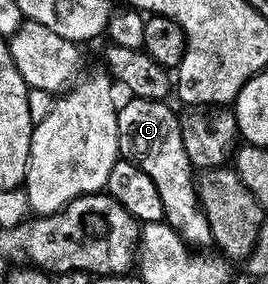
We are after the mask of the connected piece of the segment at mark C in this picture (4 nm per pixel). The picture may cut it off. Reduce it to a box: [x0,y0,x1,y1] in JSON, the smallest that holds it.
[118,98,213,246]

